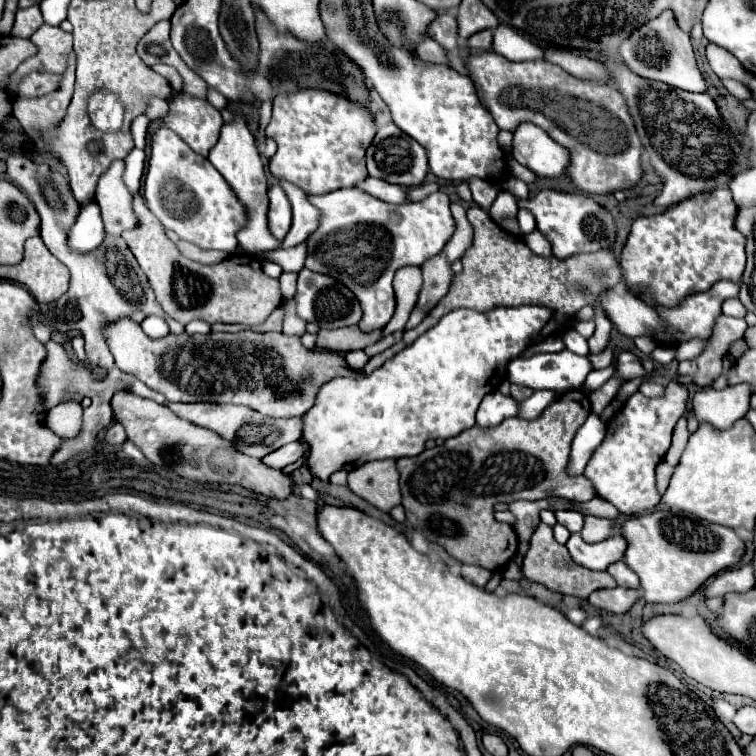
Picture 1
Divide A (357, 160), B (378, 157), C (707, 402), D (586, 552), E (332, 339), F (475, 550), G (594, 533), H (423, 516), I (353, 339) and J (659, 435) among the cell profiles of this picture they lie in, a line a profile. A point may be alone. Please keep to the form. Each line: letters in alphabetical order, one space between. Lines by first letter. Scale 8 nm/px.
A
B
C
D
E I
F H
G
J

